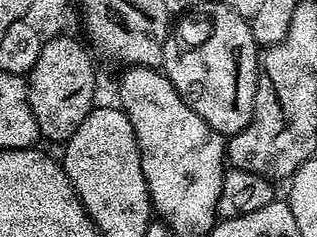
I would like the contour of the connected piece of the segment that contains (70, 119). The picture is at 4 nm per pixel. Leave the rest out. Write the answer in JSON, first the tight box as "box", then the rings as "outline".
{"box":[28,33,95,145],"outline":[[[66,33],[54,38],[47,38],[40,49],[40,57],[36,57],[36,65],[30,70],[28,86],[30,89],[30,104],[32,113],[36,117],[38,134],[43,140],[51,139],[58,145],[65,144],[66,140],[80,129],[80,121],[88,117],[88,113],[95,106],[94,100],[94,63],[90,55],[74,39],[69,39]]]}

